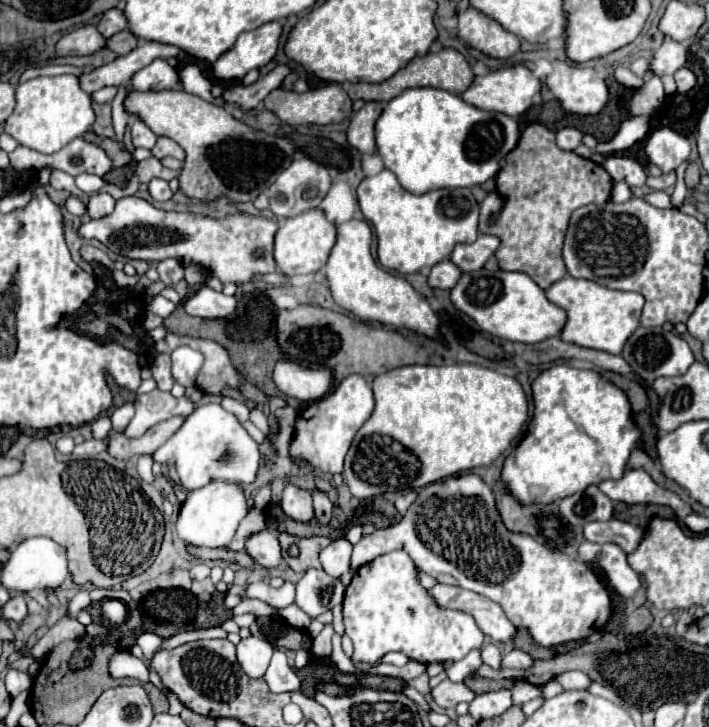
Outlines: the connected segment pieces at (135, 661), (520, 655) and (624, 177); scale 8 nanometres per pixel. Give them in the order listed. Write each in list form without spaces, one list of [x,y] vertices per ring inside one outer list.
[[[118,651],[108,661],[108,673],[112,677],[134,677],[142,683],[148,681],[148,669],[142,659],[134,657],[130,651]]]
[[[512,649],[510,653],[502,655],[500,669],[528,669],[532,665],[532,657],[520,649]]]
[[[606,157],[602,167],[612,175],[614,181],[624,181],[630,187],[642,187],[646,183],[644,167],[632,157]]]

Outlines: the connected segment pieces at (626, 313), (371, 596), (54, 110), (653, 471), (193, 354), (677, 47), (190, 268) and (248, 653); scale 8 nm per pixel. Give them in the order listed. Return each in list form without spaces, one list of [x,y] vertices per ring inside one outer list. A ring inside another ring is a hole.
[[[566,275],[564,279],[552,283],[546,289],[546,299],[562,307],[568,315],[566,325],[560,331],[562,341],[570,341],[582,347],[600,349],[608,353],[620,353],[622,345],[626,343],[626,337],[634,333],[640,325],[640,313],[644,305],[644,297],[640,293],[632,291],[614,291],[608,287],[602,287],[588,279],[574,279]]]
[[[402,551],[384,553],[356,571],[344,595],[344,625],[346,625],[346,635],[354,643],[354,655],[352,655],[354,663],[374,665],[380,661],[384,653],[400,651],[410,659],[428,665],[428,663],[460,661],[472,649],[482,647],[484,633],[476,627],[474,617],[470,617],[464,611],[452,611],[452,609],[442,609],[434,605],[434,599],[418,583],[416,573],[418,573],[418,567],[410,561],[408,553],[402,553]]]
[[[76,75],[36,77],[16,87],[16,107],[4,123],[4,133],[38,153],[56,153],[74,137],[82,137],[94,123],[90,95],[78,85]]]
[[[634,449],[634,451],[630,453],[628,469],[644,469],[658,485],[664,485],[664,481],[666,481],[666,477],[662,475],[662,471],[656,467],[656,463],[654,463],[642,449]]]
[[[182,345],[172,353],[172,375],[176,383],[184,387],[194,385],[200,367],[202,367],[202,353],[198,353],[196,349]]]
[[[668,37],[664,39],[664,43],[660,45],[660,49],[656,49],[650,55],[650,71],[658,77],[662,75],[672,75],[676,73],[680,67],[684,67],[688,61],[688,47],[676,41],[670,41]]]
[[[186,263],[186,265],[182,265],[182,269],[184,269],[184,279],[190,285],[202,285],[206,281],[206,277],[208,277],[206,269],[200,267],[200,265],[194,265],[194,263]]]
[[[246,637],[236,645],[238,663],[244,669],[248,677],[262,677],[266,671],[266,665],[270,663],[270,657],[274,653],[274,647],[266,639],[258,637]]]

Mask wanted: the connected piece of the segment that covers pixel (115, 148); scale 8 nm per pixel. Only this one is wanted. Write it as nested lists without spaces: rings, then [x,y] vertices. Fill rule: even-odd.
[[[86,133],[84,139],[90,141],[90,143],[96,143],[98,147],[102,147],[102,149],[106,151],[106,155],[112,159],[114,167],[124,167],[126,163],[132,161],[132,155],[130,155],[130,153],[124,149],[124,145],[118,143],[116,139],[98,139],[94,133]]]

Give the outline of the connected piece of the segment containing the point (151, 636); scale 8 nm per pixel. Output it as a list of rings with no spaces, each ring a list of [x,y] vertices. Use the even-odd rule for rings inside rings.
[[[144,631],[144,633],[140,633],[138,635],[138,639],[136,639],[136,643],[142,647],[142,651],[144,651],[144,657],[152,657],[156,651],[158,651],[158,647],[160,647],[160,637],[156,635],[156,633],[152,633],[152,631]]]

